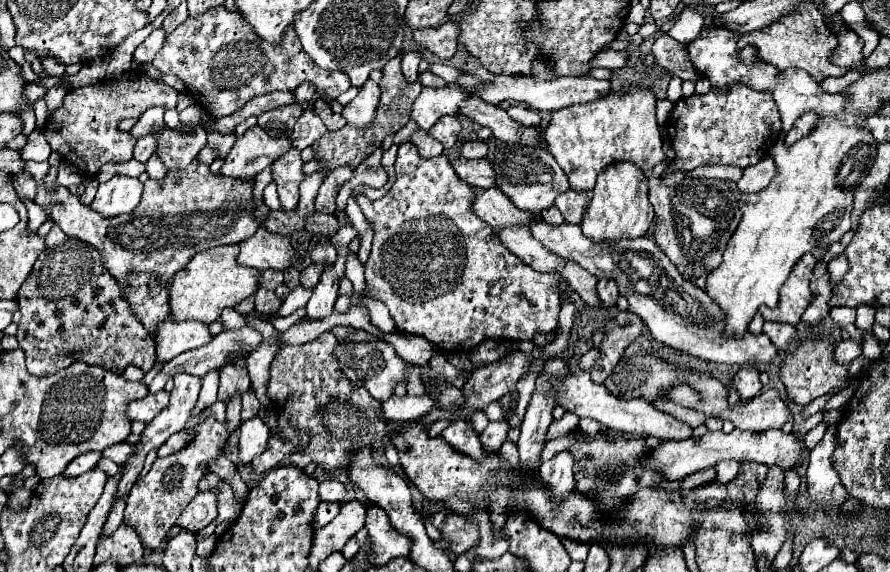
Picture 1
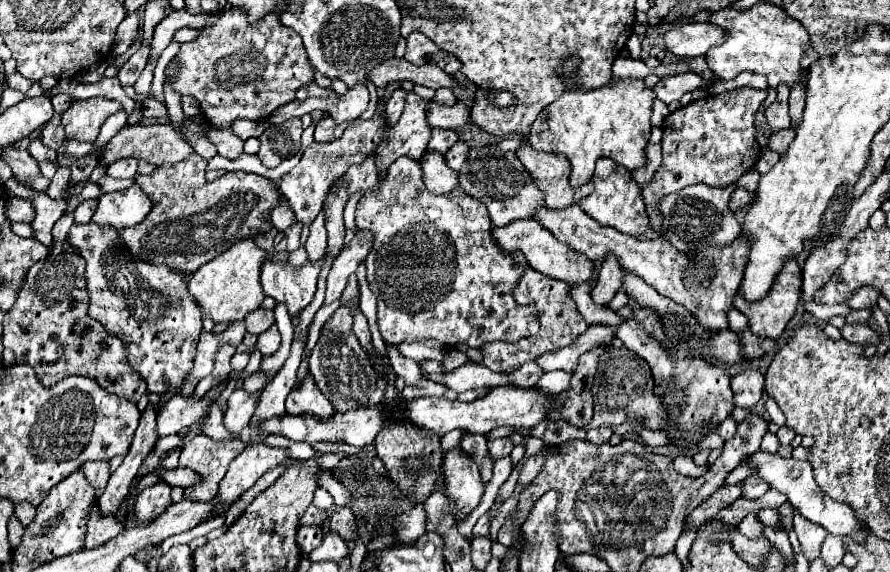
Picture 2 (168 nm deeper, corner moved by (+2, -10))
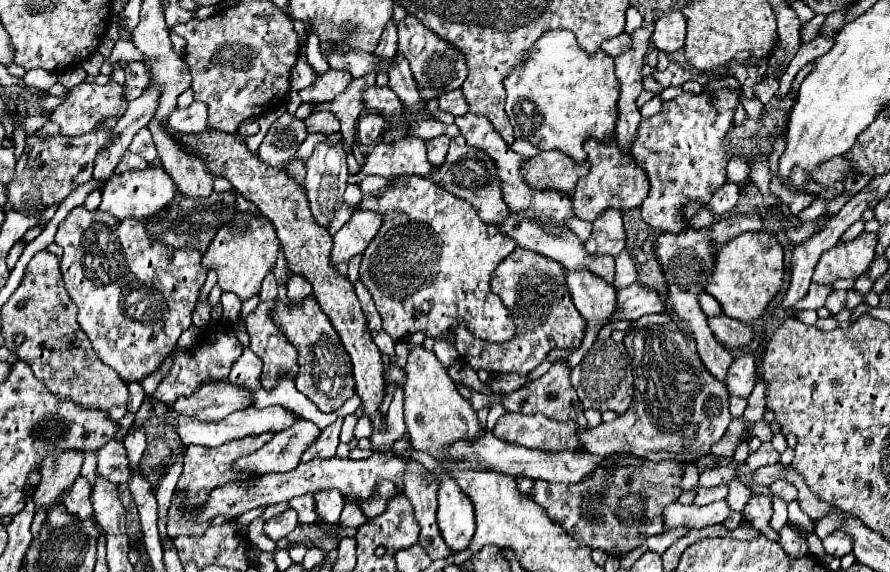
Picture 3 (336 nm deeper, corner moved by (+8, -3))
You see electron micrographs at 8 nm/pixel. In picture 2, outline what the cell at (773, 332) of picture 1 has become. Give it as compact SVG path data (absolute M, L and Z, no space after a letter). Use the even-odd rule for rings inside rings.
M750 329L738 333L740 335L740 341L744 345L744 355L750 357L750 359L760 359L764 357L768 351L774 351L778 349L776 341L774 339L762 339L762 337L756 337Z

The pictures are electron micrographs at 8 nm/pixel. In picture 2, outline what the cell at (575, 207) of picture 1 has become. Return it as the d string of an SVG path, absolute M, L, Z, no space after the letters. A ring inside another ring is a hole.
M526 141L520 143L516 155L530 171L530 175L536 179L536 185L544 191L546 207L550 209L562 209L570 207L570 203L580 203L594 191L592 183L584 185L582 189L572 189L568 185L570 163L564 155L534 151Z

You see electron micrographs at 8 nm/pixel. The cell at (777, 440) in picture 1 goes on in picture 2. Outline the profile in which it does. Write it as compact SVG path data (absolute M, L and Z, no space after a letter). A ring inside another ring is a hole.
M758 449L754 455L748 455L748 459L744 459L742 463L748 463L750 467L756 469L756 475L762 477L772 489L784 493L788 497L788 501L800 509L800 513L812 521L812 523L818 523L822 525L824 529L828 529L832 535L850 535L854 537L856 541L864 541L864 529L866 529L866 523L862 523L860 519L856 519L854 511L846 505L846 503L838 503L830 497L826 497L820 487L816 485L814 481L814 475L812 475L812 467L810 463L806 461L796 461L796 459L784 459L776 453L766 453L762 449Z

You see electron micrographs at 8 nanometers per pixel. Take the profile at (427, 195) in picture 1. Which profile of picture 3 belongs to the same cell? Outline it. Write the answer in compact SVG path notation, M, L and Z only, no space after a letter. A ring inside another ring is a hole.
M398 176L392 180L392 184L394 186L390 186L382 198L366 194L358 205L360 210L376 210L384 216L382 228L364 250L364 260L359 270L360 280L374 298L384 330L394 340L400 340L418 330L426 332L426 336L430 338L436 338L444 334L456 320L464 320L470 332L480 340L486 342L510 340L514 336L512 316L504 308L502 300L490 290L490 274L516 248L516 242L504 236L498 230L498 226L482 222L472 204L448 194L430 178ZM426 306L428 312L424 312ZM414 310L422 312L418 320L412 318Z

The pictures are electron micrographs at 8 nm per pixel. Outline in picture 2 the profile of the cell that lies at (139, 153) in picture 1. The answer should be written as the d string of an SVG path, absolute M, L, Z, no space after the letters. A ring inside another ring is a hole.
M118 159L108 167L108 175L112 179L132 179L136 175L138 161L136 159Z

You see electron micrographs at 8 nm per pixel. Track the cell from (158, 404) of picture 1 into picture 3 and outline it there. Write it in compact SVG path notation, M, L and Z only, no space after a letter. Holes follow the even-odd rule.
M212 380L202 384L192 396L176 400L172 410L204 422L216 422L252 404L252 394L246 388L234 386L228 380Z

